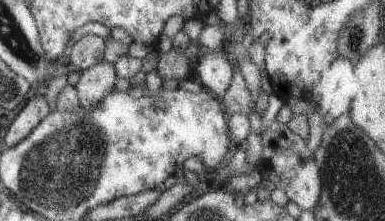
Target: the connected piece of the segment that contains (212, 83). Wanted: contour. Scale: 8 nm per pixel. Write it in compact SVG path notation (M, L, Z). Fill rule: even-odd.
M211 50L196 65L203 87L222 100L234 77L234 65L223 51Z

